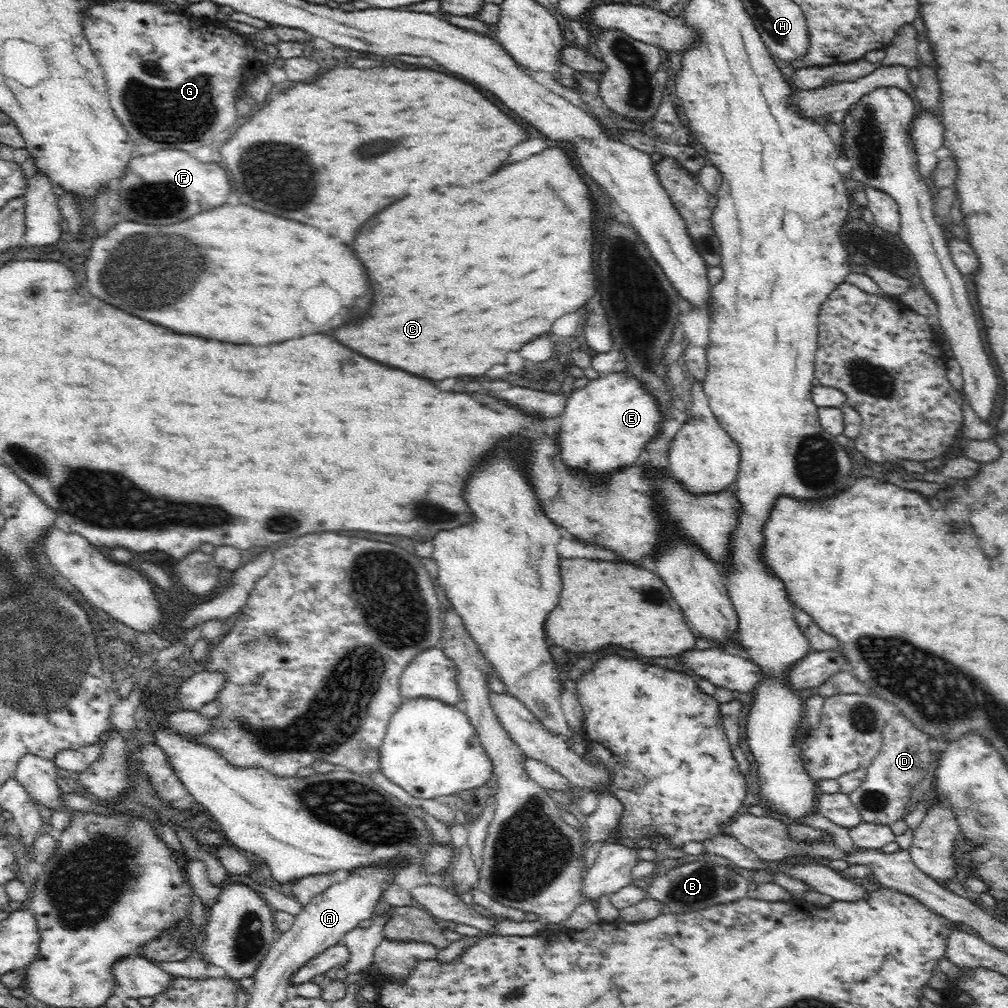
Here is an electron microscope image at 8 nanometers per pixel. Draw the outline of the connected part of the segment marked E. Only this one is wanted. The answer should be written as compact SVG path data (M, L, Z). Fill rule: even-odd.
M608 373L597 380L590 380L588 386L582 390L574 390L563 408L560 418L560 448L562 448L562 460L566 466L582 470L592 476L604 476L612 474L618 468L634 466L638 454L646 448L646 444L660 432L663 418L655 402L654 394L646 390L640 379L634 375Z

